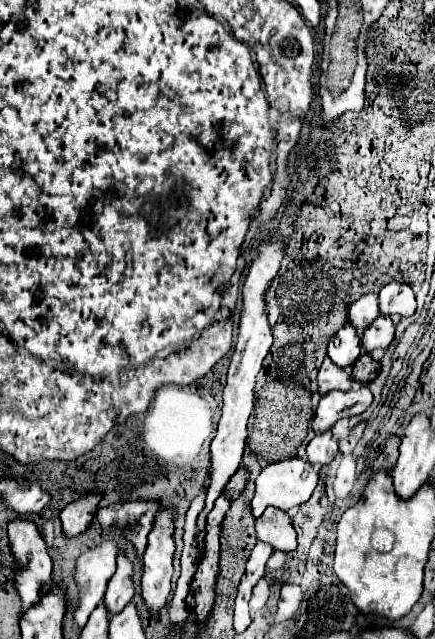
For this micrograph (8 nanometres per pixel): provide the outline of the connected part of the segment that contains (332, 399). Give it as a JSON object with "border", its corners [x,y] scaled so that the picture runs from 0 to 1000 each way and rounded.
{"border":[[[830,603],[807,612],[761,612],[738,621],[729,646],[720,653],[720,674],[756,674],[779,656],[830,649],[857,628],[853,612]]]}

